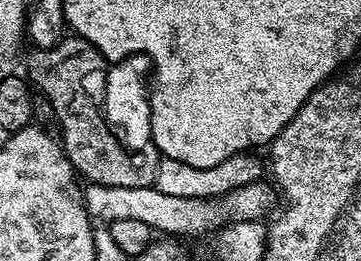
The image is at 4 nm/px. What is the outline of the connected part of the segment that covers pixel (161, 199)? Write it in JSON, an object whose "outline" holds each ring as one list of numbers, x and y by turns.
{"outline":[[266,181,249,183,243,187,237,187,235,191,229,191,227,195,216,195,213,199,168,197,166,193,160,193,158,188,153,185,149,187,137,187,136,189,120,189,119,187,112,187,110,185,96,185,95,183,91,183,85,189,87,191,84,193,81,192,80,198,82,200,82,206,86,208,86,213,90,216,91,220,98,222,99,219,99,221,102,222,100,223,102,225,108,225,112,221,121,220,144,221,144,225,148,225,151,232,158,233,158,231,163,231,163,233,166,234,163,236,166,237,200,235,204,231,211,231,211,233,215,232,217,229,221,229,232,223,252,223,255,221,262,221,265,220,276,207,275,188]]}

